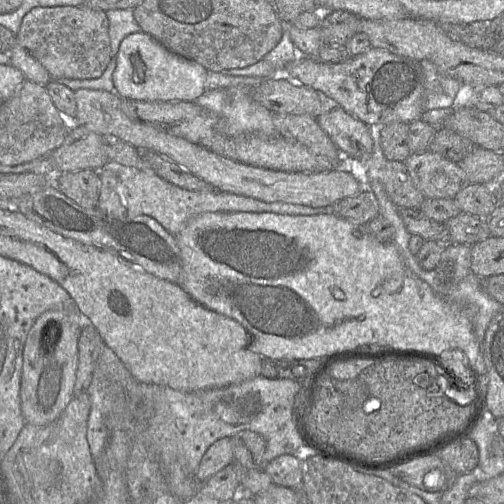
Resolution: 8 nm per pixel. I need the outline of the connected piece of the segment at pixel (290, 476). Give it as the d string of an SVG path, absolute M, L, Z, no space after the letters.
M283 454L263 467L274 485L291 489L301 488L302 461L292 454Z

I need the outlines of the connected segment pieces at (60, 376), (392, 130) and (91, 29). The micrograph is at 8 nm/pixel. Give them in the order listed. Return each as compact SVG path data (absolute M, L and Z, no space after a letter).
M47 310L36 319L23 350L20 401L26 423L55 422L74 397L80 334L81 328L62 310Z
M393 123L381 127L381 147L387 160L405 162L412 154L408 134L410 124Z
M81 5L32 8L23 17L15 42L47 69L52 80L97 79L111 58L106 13Z

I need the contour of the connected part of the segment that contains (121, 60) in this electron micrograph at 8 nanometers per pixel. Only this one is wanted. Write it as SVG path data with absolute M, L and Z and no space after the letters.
M144 31L126 36L120 46L113 73L119 96L135 101L196 101L205 91L207 70L199 63L179 56Z

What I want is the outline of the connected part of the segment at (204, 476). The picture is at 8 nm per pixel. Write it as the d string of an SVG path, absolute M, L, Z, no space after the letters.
M221 438L214 442L203 455L195 479L199 483L206 482L211 476L233 463L231 438Z

